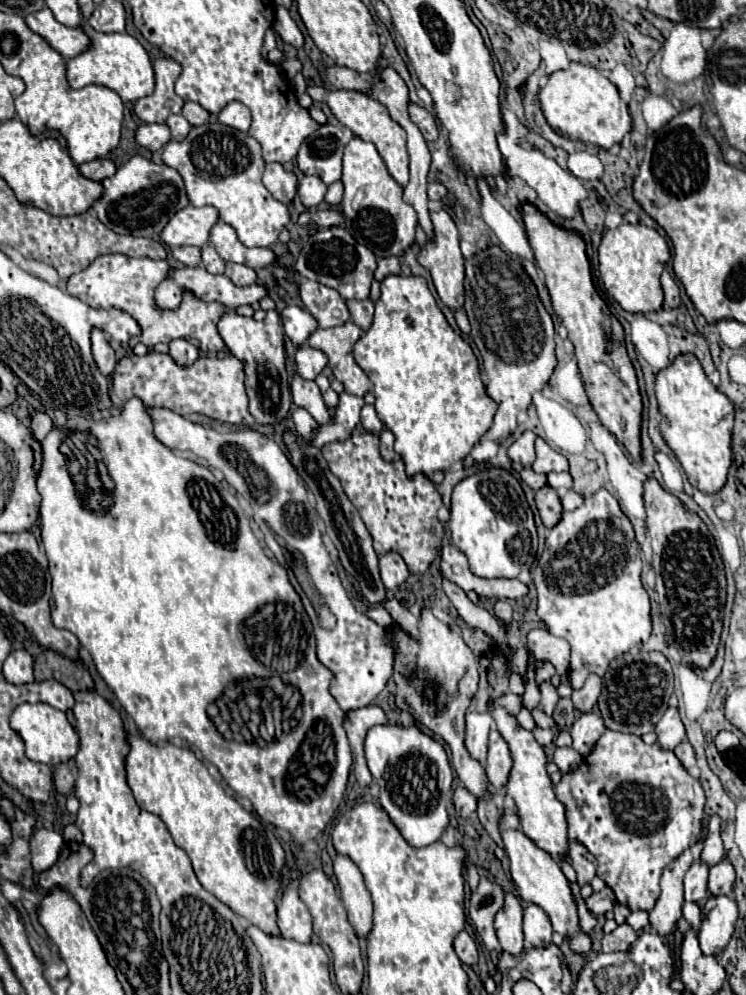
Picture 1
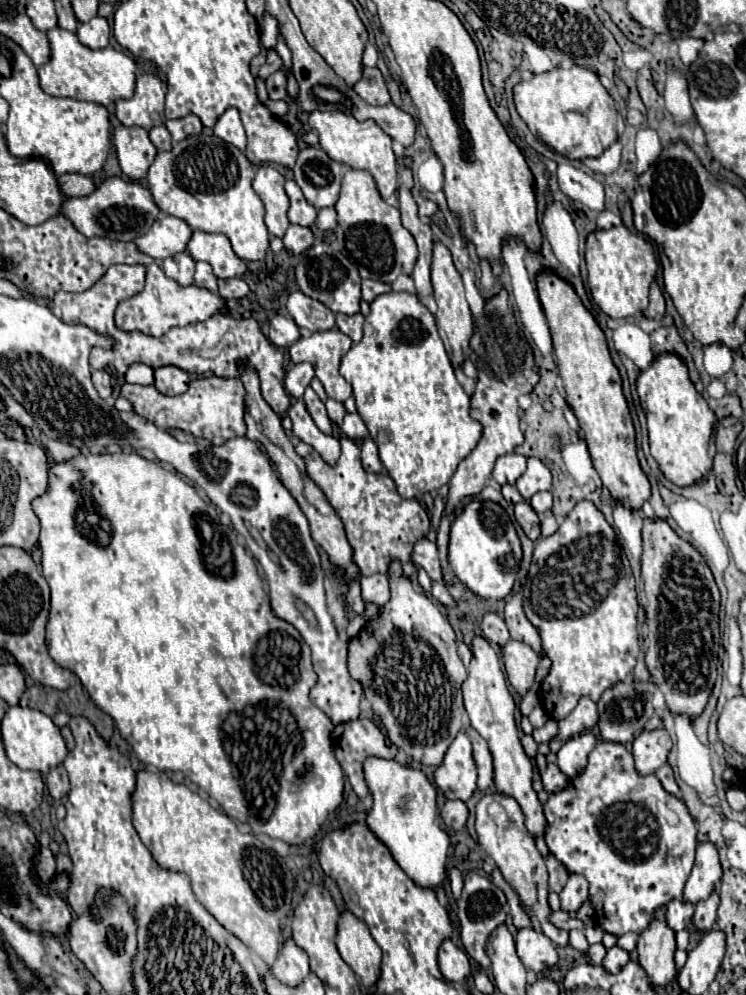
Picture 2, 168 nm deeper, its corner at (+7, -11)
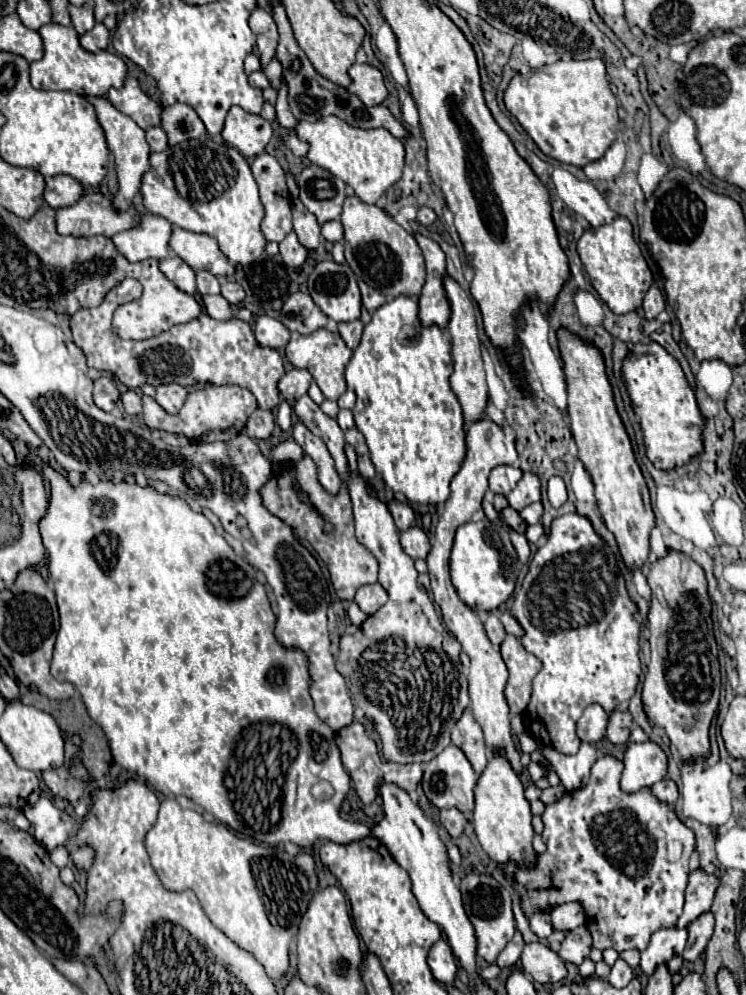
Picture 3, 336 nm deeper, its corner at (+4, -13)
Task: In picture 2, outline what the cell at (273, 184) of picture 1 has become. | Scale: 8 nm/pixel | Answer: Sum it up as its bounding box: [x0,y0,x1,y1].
[254,164,288,238]

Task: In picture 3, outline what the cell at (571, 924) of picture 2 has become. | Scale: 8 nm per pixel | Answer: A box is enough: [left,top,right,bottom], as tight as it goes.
[529,910,553,938]

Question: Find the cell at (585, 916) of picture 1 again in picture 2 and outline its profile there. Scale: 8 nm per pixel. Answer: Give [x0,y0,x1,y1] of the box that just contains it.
[545,854,568,893]

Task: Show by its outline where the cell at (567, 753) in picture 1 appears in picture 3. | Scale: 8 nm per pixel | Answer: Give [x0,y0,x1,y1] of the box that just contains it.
[541,784,565,804]

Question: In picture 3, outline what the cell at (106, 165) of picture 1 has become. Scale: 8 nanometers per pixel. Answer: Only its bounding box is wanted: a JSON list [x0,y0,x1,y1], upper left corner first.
[43,174,83,208]

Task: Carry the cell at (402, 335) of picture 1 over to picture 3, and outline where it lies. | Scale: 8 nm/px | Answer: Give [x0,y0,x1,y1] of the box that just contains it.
[345,296,467,504]

